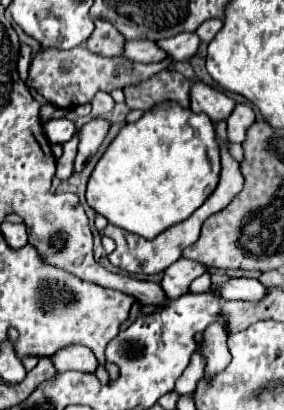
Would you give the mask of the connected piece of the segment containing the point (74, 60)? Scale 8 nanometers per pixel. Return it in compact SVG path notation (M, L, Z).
M78 45L70 51L58 51L58 49L40 49L32 63L30 73L26 79L28 89L36 89L38 95L42 95L48 103L62 107L62 109L74 109L76 105L90 103L92 97L98 91L114 91L122 89L126 85L146 81L158 71L164 71L172 65L172 59L164 59L160 63L134 63L126 57L102 57L96 53L90 53L86 45Z

